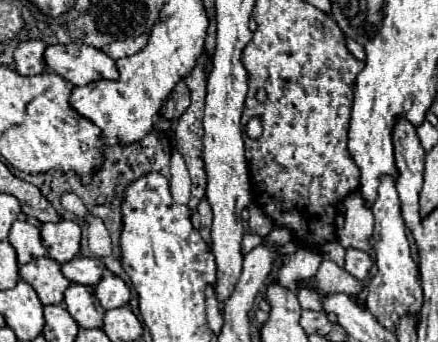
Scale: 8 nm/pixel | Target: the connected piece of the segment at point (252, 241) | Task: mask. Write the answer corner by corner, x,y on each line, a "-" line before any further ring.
245,233
243,241
241,241
243,255
247,255
247,253
249,253
251,249
255,249
257,245
261,245
261,243
263,243
263,239
265,239
265,237
261,237
261,235
257,235
257,233

